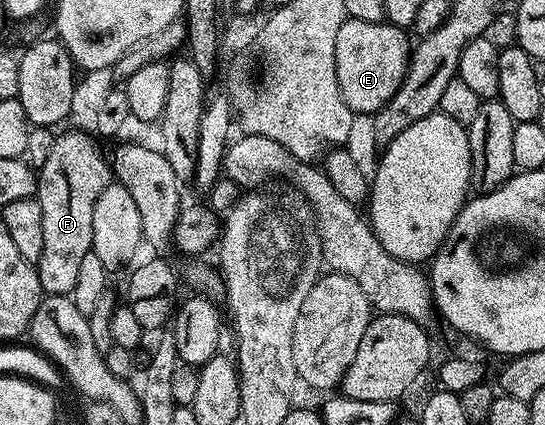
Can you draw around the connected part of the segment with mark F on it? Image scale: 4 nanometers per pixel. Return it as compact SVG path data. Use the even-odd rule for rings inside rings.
M70 130L67 134L59 133L52 144L52 153L48 160L37 171L40 213L44 227L44 248L40 251L40 260L36 264L40 288L43 295L60 294L73 295L76 280L80 276L80 263L84 256L92 252L92 208L96 204L96 196L104 192L104 188L112 181L112 166L104 155L98 151L98 146L86 134L77 134Z

